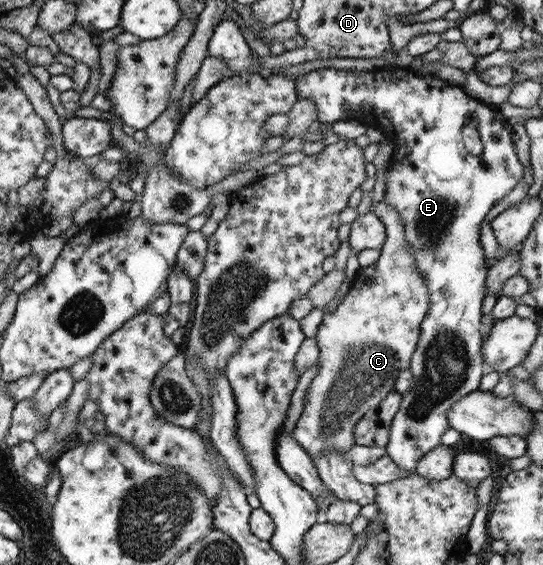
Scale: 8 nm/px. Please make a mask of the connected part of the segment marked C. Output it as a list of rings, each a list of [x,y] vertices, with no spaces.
[[[384,196],[370,210],[382,222],[386,239],[379,250],[378,259],[372,265],[357,269],[348,292],[342,296],[338,306],[328,313],[323,313],[314,336],[318,343],[316,362],[320,368],[306,388],[301,414],[291,432],[292,438],[310,455],[312,462],[324,451],[342,449],[348,452],[354,445],[353,428],[356,421],[393,390],[398,372],[408,369],[412,351],[416,348],[420,336],[419,326],[429,305],[428,290],[424,286],[424,278],[414,266],[412,254],[408,252],[398,212],[394,212],[392,206],[386,204]]]

